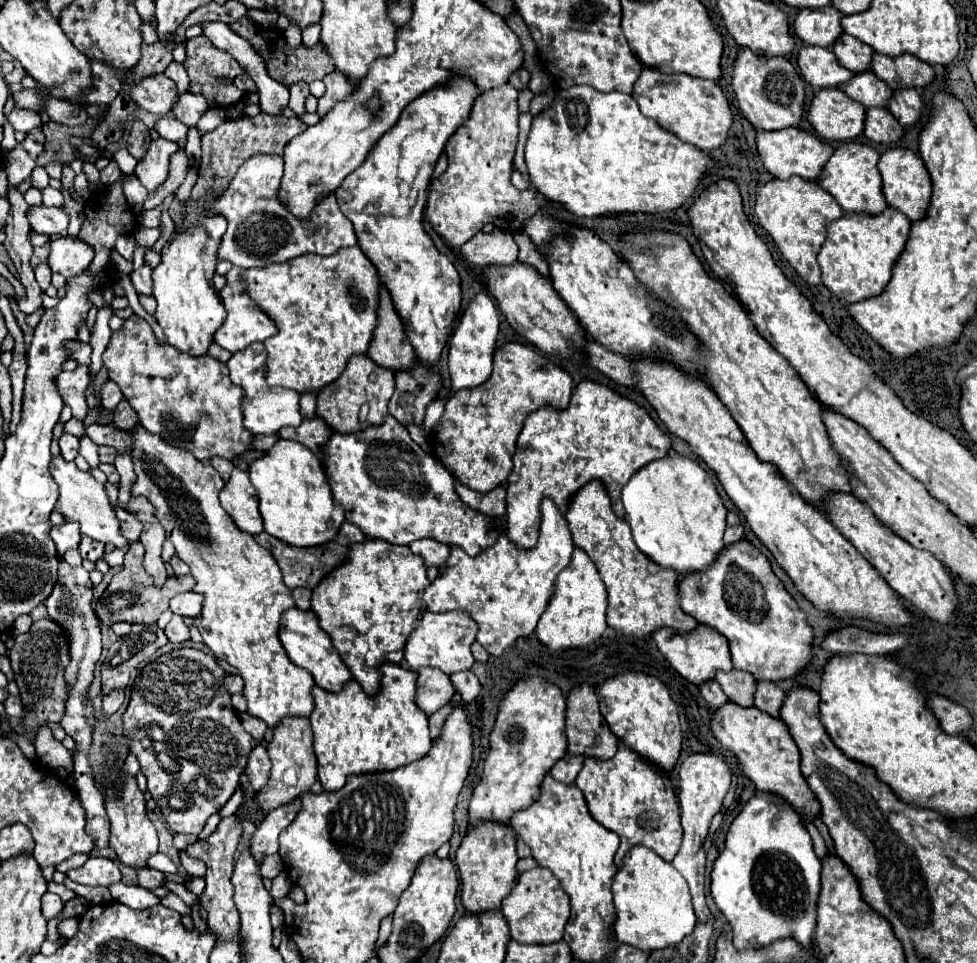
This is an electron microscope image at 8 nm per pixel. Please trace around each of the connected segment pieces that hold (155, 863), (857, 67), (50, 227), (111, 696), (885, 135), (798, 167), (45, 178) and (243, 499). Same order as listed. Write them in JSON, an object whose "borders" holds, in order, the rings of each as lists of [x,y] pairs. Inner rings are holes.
{"borders":[[[[161,852],[153,854],[153,858],[149,858],[149,868],[157,868],[163,874],[177,874],[177,866]]],[[[843,34],[833,44],[833,52],[837,54],[841,66],[845,66],[847,70],[851,70],[853,74],[857,74],[861,70],[871,70],[873,50],[869,50],[869,46],[857,42],[857,38],[853,38],[849,34]]],[[[31,206],[27,210],[31,230],[45,236],[59,236],[67,230],[69,214],[65,208],[47,208],[47,206]]],[[[113,690],[113,692],[109,692],[103,698],[103,714],[109,716],[109,714],[117,712],[119,706],[123,704],[123,698],[125,698],[125,690]]],[[[869,108],[865,118],[865,136],[877,144],[897,144],[903,138],[903,126],[885,108]]],[[[785,128],[775,132],[757,132],[757,148],[765,168],[779,180],[787,180],[791,176],[801,176],[805,180],[819,180],[819,174],[825,162],[833,156],[835,148],[817,136],[801,130],[801,128]]],[[[36,166],[31,173],[32,186],[42,190],[49,185],[50,176],[44,168]]],[[[239,468],[233,470],[219,498],[221,498],[221,506],[239,526],[239,530],[253,536],[263,532],[263,522],[257,506],[257,490],[253,490],[253,484],[249,482],[249,474],[245,470]]]]}

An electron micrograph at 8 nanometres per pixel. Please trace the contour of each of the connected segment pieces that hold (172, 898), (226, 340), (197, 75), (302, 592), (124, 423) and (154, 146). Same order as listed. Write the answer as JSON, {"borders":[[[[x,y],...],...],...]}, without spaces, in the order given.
{"borders":[[[[167,894],[167,896],[163,896],[161,898],[161,904],[163,906],[167,906],[167,908],[173,908],[173,910],[177,910],[179,914],[191,914],[191,910],[189,910],[189,906],[177,896],[177,894]]],[[[231,268],[227,274],[225,274],[225,288],[219,292],[219,298],[227,310],[227,320],[223,322],[223,326],[215,332],[215,342],[229,350],[229,352],[239,352],[243,348],[247,348],[251,342],[263,342],[267,340],[269,336],[277,334],[277,326],[275,322],[259,308],[255,306],[255,302],[249,298],[247,290],[245,290],[245,278],[243,278],[243,270],[241,268]]],[[[203,34],[187,40],[187,60],[183,66],[191,78],[191,92],[203,92],[209,106],[231,106],[237,104],[245,96],[245,92],[257,90],[249,74],[239,66],[239,62],[233,60],[231,54],[215,48]]],[[[295,588],[293,590],[293,600],[295,600],[299,610],[309,610],[311,608],[309,606],[309,594],[311,594],[309,588]]],[[[125,398],[119,402],[119,406],[115,408],[113,413],[113,426],[119,428],[119,430],[127,430],[127,428],[131,428],[131,426],[135,426],[139,422],[135,410],[129,406],[129,402]]],[[[157,138],[151,142],[145,158],[137,164],[135,176],[147,188],[149,194],[153,194],[155,188],[159,188],[165,182],[167,170],[169,170],[169,158],[177,150],[179,150],[179,146],[175,142],[169,142],[165,138]]]]}

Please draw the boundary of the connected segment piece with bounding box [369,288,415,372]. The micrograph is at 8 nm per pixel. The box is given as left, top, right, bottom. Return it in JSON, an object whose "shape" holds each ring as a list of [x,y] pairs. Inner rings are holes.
{"shape":[[[381,288],[381,306],[379,306],[379,324],[369,348],[369,356],[375,364],[389,370],[405,370],[405,366],[413,366],[415,352],[405,338],[405,328],[391,304],[391,296],[385,288]]]}

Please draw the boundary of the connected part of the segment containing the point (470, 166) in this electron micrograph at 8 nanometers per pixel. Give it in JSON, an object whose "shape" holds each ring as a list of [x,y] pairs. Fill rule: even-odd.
{"shape":[[[509,84],[481,92],[473,102],[469,118],[445,144],[447,170],[433,180],[425,214],[435,232],[455,248],[471,240],[485,224],[493,224],[511,234],[519,232],[525,228],[527,220],[543,208],[543,204],[535,200],[537,192],[521,192],[511,184],[513,152],[519,132],[517,96],[519,92]]]}

